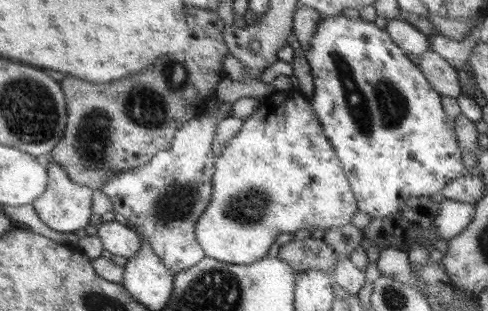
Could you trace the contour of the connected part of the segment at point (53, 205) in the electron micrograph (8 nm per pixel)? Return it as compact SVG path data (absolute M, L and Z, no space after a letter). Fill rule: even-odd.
M57 160L47 161L46 166L48 184L45 193L42 193L41 197L32 203L39 219L45 226L59 233L74 233L78 229L90 229L94 190L75 183Z

